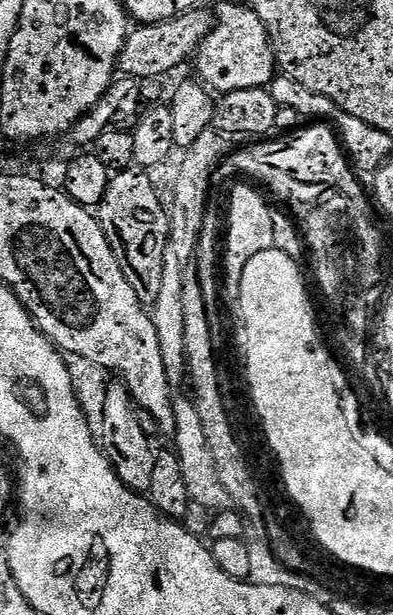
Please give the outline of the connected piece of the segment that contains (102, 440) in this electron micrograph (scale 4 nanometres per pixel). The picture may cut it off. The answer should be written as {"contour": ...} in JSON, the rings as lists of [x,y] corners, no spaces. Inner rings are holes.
{"contour":[[[110,382],[106,386],[104,398],[104,422],[96,426],[96,443],[102,450],[106,461],[114,467],[120,482],[127,485],[134,492],[146,494],[149,490],[149,482],[152,477],[152,468],[155,449],[150,449],[151,437],[141,433],[137,418],[139,413],[136,405],[130,399],[130,392],[121,382]]]}

